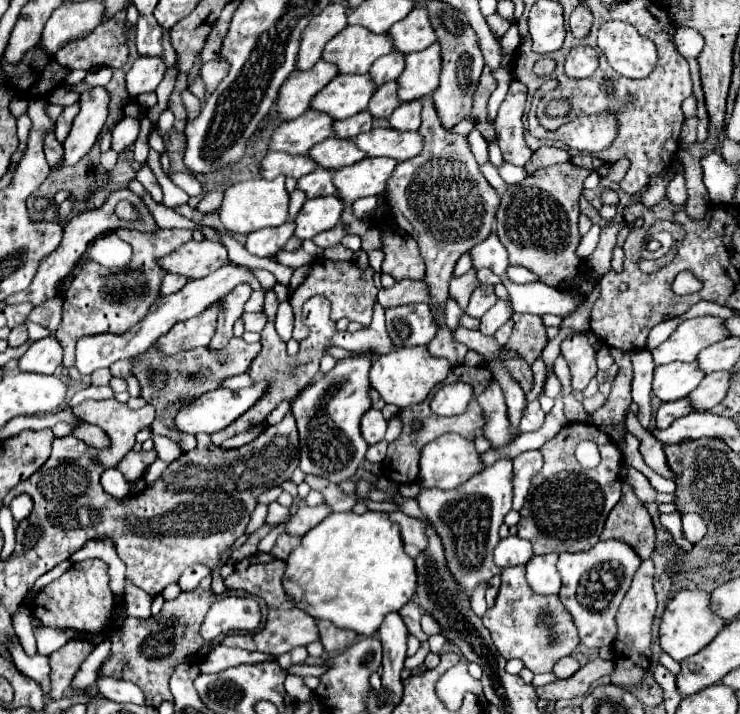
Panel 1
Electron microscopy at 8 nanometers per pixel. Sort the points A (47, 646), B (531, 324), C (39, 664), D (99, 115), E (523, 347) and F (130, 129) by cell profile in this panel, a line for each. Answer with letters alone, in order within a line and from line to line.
A
B E
C
D
F

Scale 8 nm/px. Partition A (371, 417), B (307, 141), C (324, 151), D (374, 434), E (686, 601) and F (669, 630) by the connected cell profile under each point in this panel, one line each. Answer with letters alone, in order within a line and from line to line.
A D
B
C
E F

